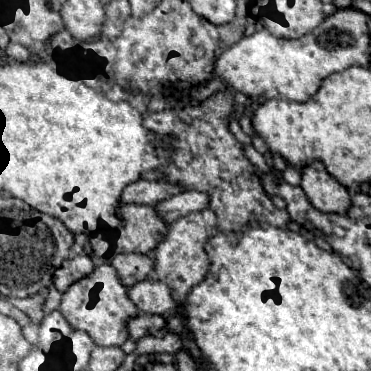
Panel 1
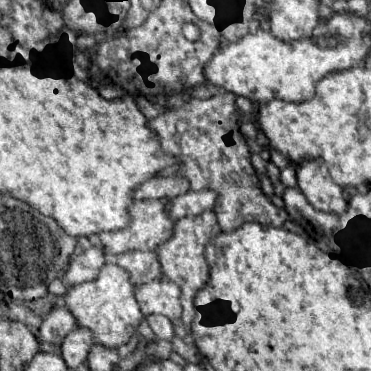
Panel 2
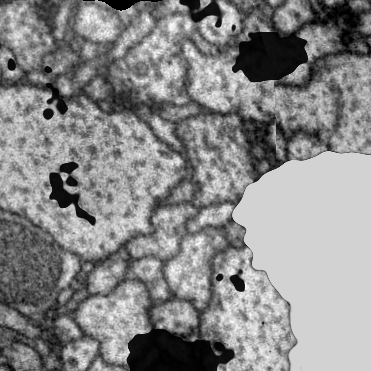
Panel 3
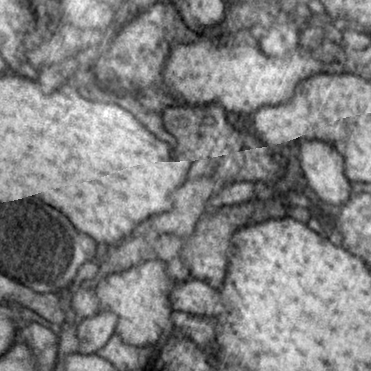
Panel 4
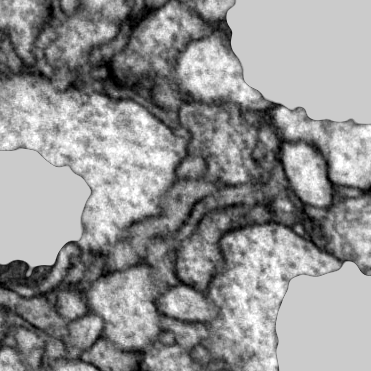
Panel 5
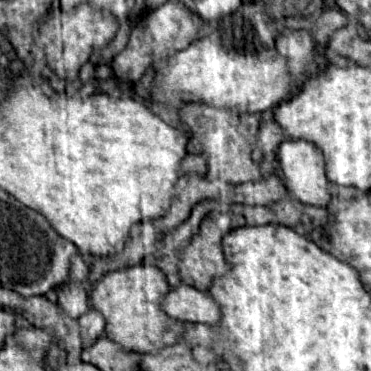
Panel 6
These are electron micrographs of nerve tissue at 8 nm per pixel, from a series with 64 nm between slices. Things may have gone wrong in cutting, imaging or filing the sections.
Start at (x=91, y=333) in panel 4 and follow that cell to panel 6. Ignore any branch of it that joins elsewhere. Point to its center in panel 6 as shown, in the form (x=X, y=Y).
(x=91, y=327)

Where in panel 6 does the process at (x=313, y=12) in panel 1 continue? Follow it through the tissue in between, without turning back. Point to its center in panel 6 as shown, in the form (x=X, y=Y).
(x=297, y=48)

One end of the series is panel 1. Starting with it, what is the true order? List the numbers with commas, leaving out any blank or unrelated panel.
1, 2, 3, 4, 5, 6

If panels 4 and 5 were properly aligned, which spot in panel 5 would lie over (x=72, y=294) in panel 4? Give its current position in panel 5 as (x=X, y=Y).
(x=56, y=299)

